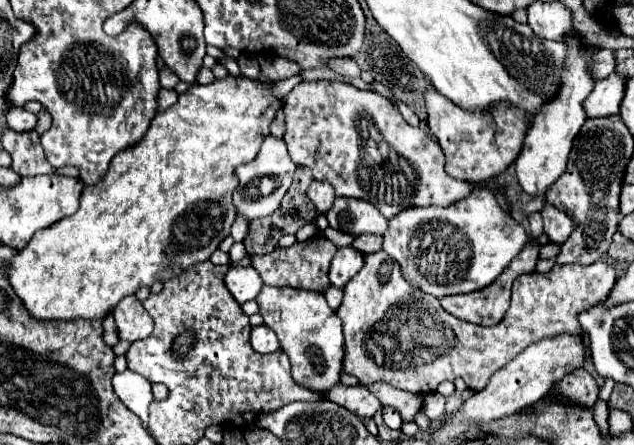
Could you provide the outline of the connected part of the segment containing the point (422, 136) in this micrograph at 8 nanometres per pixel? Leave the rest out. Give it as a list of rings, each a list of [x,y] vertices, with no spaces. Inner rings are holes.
[[[315,81],[315,83],[299,83],[299,85],[295,85],[293,91],[287,95],[287,99],[285,99],[285,107],[283,107],[283,109],[285,109],[285,123],[287,123],[287,131],[285,131],[285,137],[283,137],[283,139],[285,139],[285,143],[287,143],[287,149],[289,149],[291,159],[293,159],[297,165],[307,165],[307,167],[313,171],[313,177],[315,177],[317,181],[327,181],[329,185],[333,185],[337,197],[355,197],[355,199],[369,201],[369,203],[373,203],[373,205],[381,211],[381,215],[383,215],[385,219],[391,219],[391,217],[395,217],[395,213],[401,213],[403,209],[409,209],[409,207],[415,207],[415,205],[419,205],[419,207],[429,207],[429,205],[447,207],[447,205],[451,205],[451,203],[455,203],[455,201],[467,197],[467,193],[473,193],[473,191],[477,189],[473,183],[463,183],[463,181],[459,181],[459,179],[449,177],[449,175],[445,173],[445,169],[443,169],[445,157],[443,157],[443,151],[439,149],[439,143],[437,143],[427,131],[423,131],[421,127],[411,127],[411,125],[401,117],[401,113],[397,111],[397,107],[395,107],[391,101],[387,101],[385,97],[381,97],[381,95],[377,95],[377,93],[373,93],[373,91],[357,89],[355,85],[349,85],[349,83],[345,83],[345,81]],[[361,119],[373,123],[373,127],[381,133],[381,137],[383,137],[383,143],[381,143],[381,145],[387,147],[387,151],[385,151],[381,157],[367,157],[367,151],[365,151],[367,145],[365,145],[365,139],[363,139],[363,131],[365,131],[367,127],[365,127],[365,123],[359,123]]]

